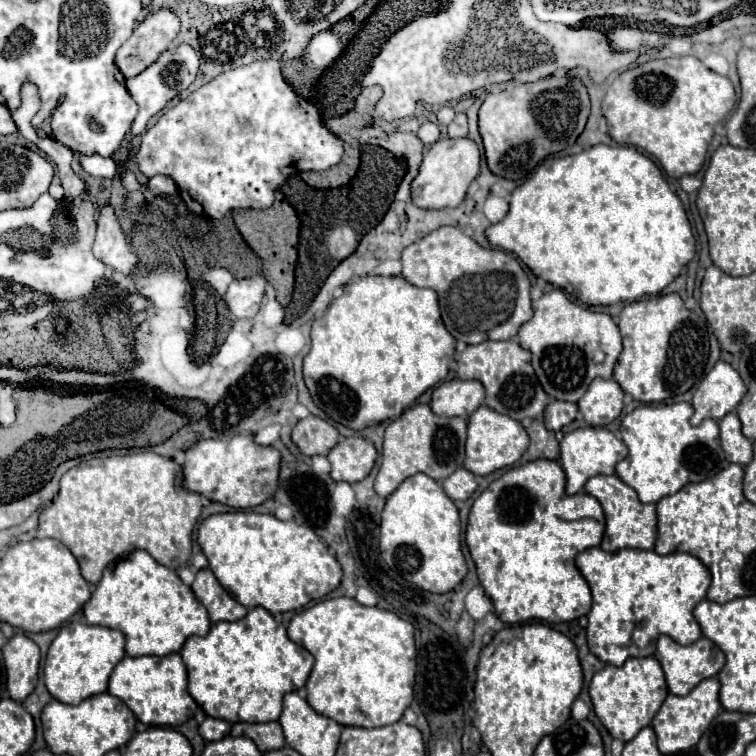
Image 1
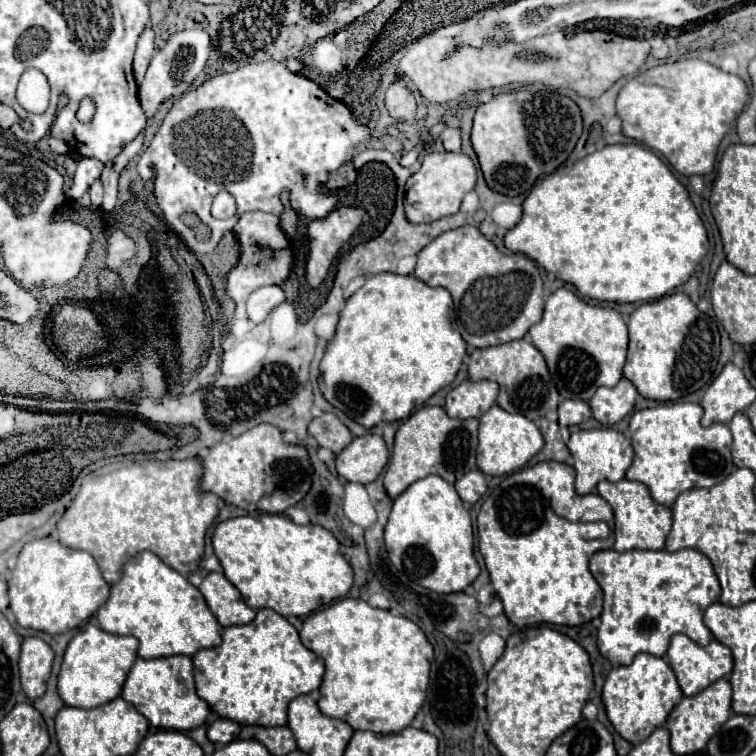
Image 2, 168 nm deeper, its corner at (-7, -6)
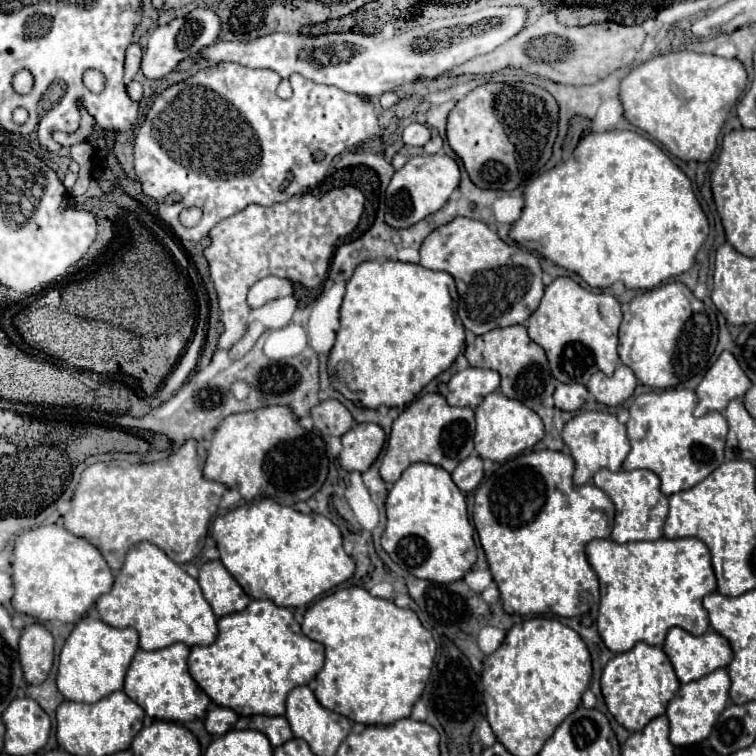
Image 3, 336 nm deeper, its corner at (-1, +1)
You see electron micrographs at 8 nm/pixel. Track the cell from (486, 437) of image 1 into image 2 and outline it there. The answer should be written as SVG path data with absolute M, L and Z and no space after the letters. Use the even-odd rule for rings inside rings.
M491 406L479 418L479 448L477 448L477 468L489 476L503 476L521 470L539 450L543 448L543 436L539 428L521 414L509 414L501 406Z

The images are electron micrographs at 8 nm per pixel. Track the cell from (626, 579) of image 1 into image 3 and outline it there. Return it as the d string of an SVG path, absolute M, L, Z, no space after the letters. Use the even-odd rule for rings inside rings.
M661 537L623 545L611 539L593 539L587 545L587 559L601 583L597 627L611 653L625 653L639 641L661 647L671 627L681 627L693 635L703 635L709 629L701 601L717 589L717 581L709 549L701 539Z

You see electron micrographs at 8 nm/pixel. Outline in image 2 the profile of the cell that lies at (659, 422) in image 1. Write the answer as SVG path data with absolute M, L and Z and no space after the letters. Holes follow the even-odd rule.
M667 402L667 404L659 404L655 408L639 410L631 416L629 434L631 434L631 444L633 444L633 450L635 450L635 458L633 458L633 464L629 466L625 478L645 484L651 492L651 498L657 504L673 506L675 498L681 492L685 492L689 488L695 488L695 486L711 488L711 486L719 484L721 480L725 480L731 472L737 470L733 460L731 460L731 432L729 432L729 426L715 424L715 426L703 428L699 424L701 416L703 416L703 408L699 404L691 404L691 402Z

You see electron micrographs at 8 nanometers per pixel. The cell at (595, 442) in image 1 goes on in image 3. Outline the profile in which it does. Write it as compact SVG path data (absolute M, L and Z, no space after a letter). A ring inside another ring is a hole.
M607 411L577 413L571 421L565 423L563 441L571 449L571 455L575 459L575 475L573 475L575 485L589 483L593 475L603 467L609 471L619 471L625 461L625 455L629 453L629 439L625 433L625 425L619 423L619 419Z

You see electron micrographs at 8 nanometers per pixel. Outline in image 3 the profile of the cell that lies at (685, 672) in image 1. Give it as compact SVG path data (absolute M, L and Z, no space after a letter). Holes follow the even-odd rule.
M673 627L667 633L667 639L665 639L663 649L669 655L669 659L671 659L673 667L675 667L675 673L677 673L677 677L679 677L681 683L697 681L697 679L709 675L711 671L715 671L719 667L727 667L731 663L731 659L733 659L733 651L731 651L729 641L723 635L719 635L717 631L713 631L713 629L709 629L707 633L703 633L699 637L693 637L685 629Z

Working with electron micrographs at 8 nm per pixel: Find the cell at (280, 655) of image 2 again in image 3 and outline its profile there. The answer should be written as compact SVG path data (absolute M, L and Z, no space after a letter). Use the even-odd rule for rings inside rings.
M253 599L243 611L219 619L219 637L213 645L191 647L189 673L217 705L229 707L239 715L283 715L289 691L315 679L323 667L323 659L325 647L303 635L301 625L289 609L277 607L271 599Z

